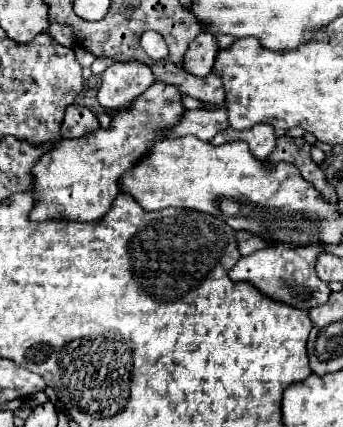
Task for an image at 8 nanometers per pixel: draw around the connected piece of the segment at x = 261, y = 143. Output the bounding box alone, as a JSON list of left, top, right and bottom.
[211,124,277,160]

